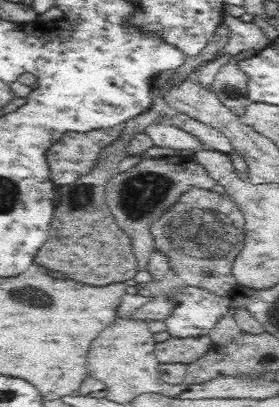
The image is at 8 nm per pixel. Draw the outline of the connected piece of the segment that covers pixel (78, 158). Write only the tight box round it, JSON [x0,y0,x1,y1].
[45,125,124,186]

